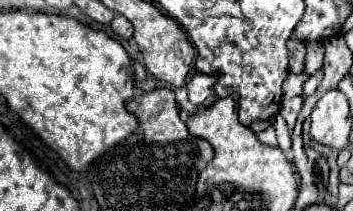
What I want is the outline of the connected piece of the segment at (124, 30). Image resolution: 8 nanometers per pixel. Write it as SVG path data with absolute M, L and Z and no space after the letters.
M115 16L113 18L113 22L111 22L111 30L117 34L117 36L121 36L123 40L129 40L131 36L133 36L133 26L131 26L131 22L127 20L127 18L123 18L123 16Z

